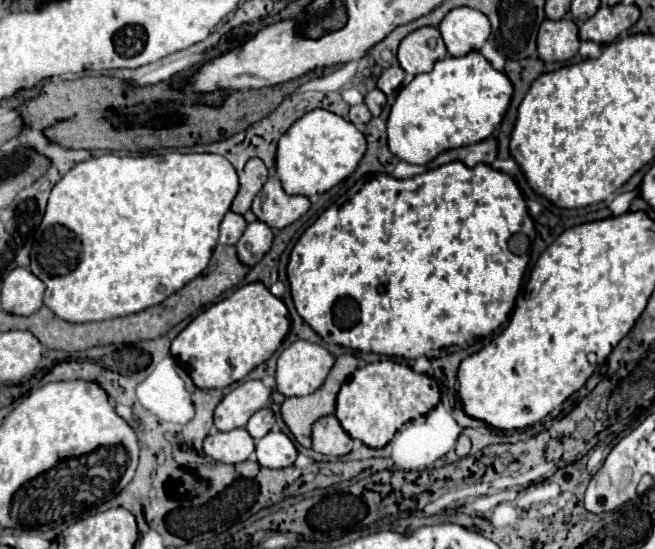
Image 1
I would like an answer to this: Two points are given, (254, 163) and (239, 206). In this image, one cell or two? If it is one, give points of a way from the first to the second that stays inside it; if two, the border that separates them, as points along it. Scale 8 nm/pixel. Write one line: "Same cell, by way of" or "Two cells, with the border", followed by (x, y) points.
Same cell, by way of (246, 186)

